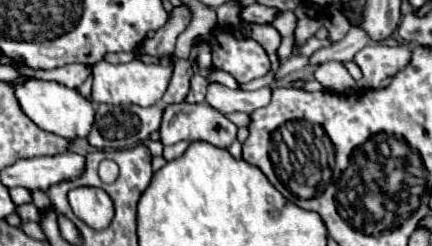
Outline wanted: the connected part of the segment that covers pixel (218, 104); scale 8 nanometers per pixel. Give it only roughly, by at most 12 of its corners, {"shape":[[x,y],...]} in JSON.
{"shape":[[208,84],[206,102],[222,114],[268,106],[270,88],[256,92]]}

